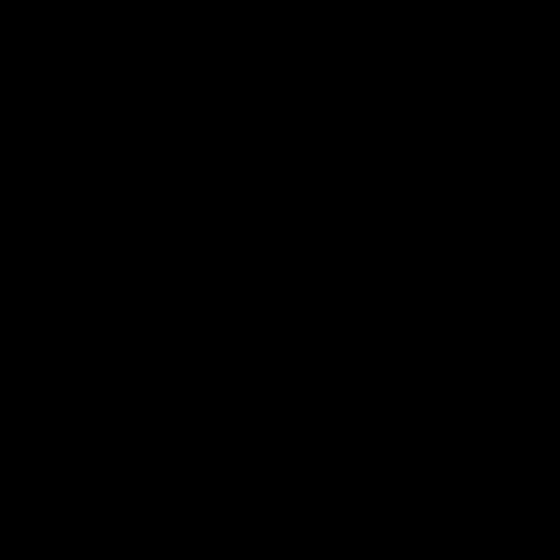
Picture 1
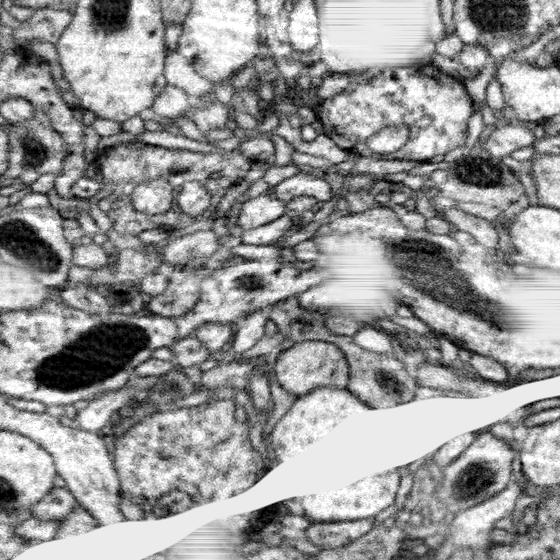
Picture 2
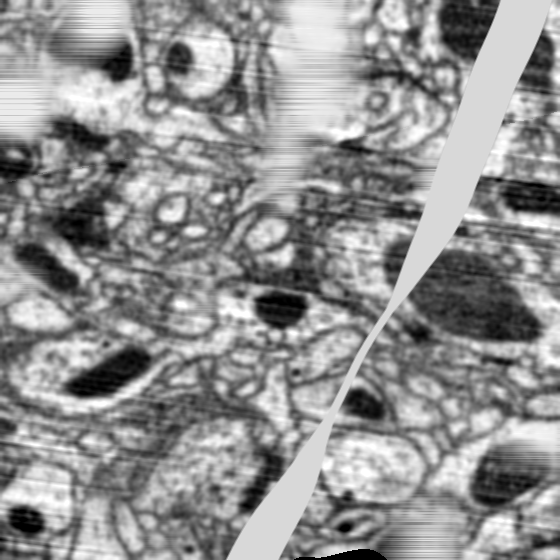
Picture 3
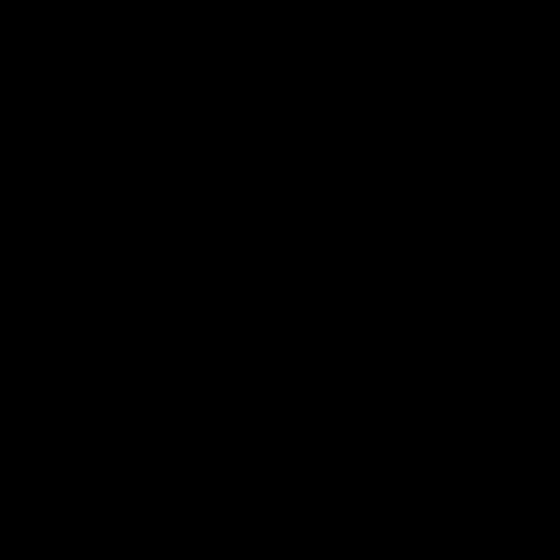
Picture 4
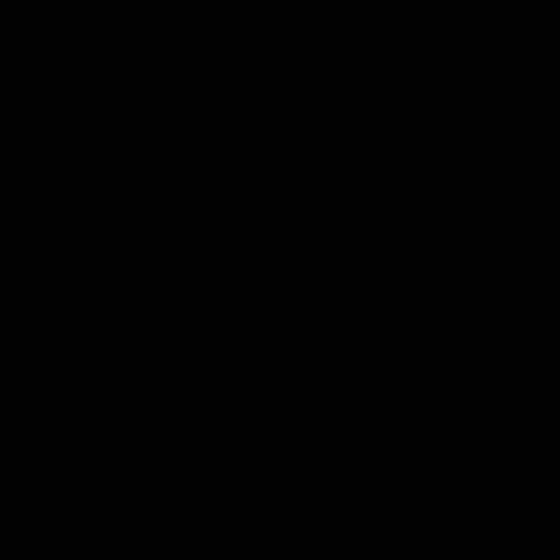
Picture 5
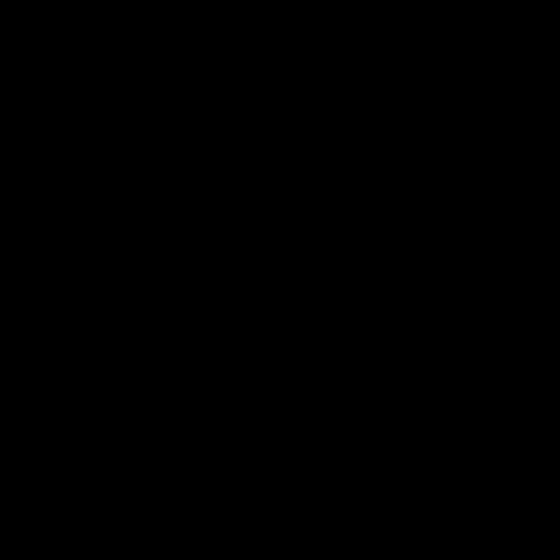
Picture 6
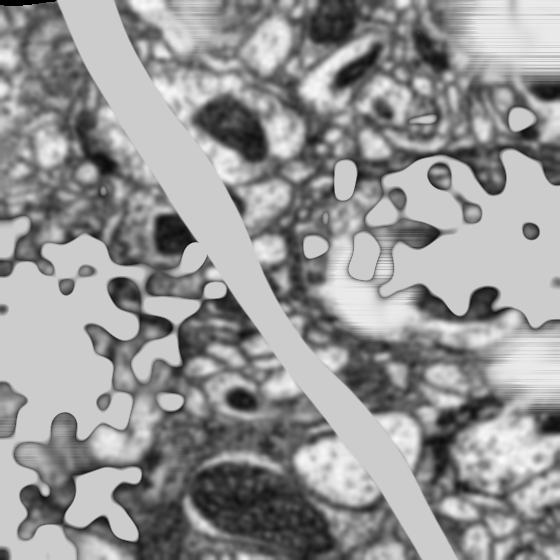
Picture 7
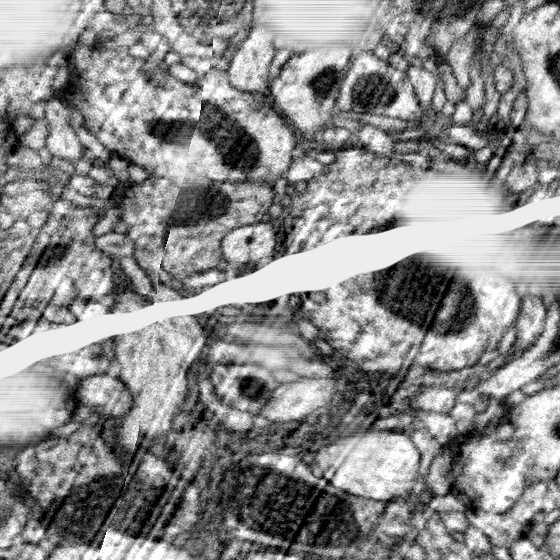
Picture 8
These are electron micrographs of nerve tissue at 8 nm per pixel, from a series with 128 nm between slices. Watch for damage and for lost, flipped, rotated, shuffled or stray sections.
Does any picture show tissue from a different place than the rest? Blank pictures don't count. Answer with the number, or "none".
none

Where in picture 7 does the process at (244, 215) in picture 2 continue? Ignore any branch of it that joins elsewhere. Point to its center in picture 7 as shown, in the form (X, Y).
(264, 253)

